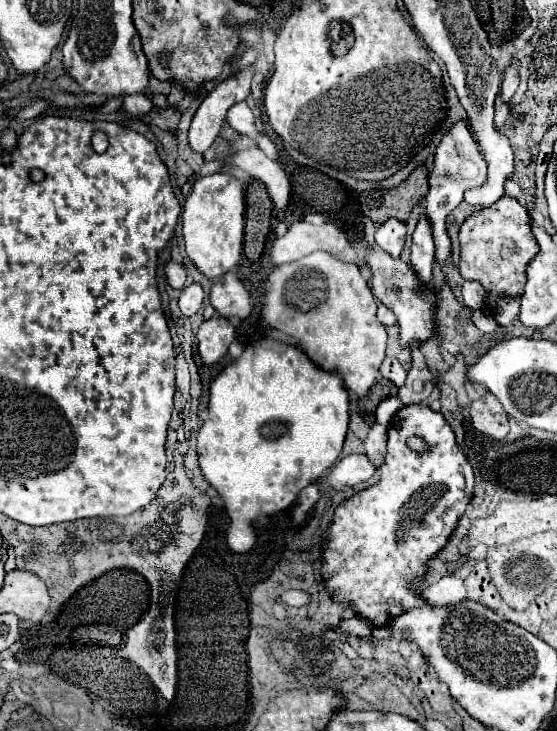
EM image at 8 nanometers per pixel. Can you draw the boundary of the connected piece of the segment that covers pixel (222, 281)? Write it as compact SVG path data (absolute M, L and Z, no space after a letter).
M227 272L219 280L215 280L215 284L211 286L209 300L211 306L217 310L217 314L223 318L231 318L231 316L249 318L253 310L251 296L243 280L235 272Z

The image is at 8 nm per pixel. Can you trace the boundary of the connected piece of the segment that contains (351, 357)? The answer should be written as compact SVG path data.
M313 252L291 264L277 266L269 274L265 282L265 306L261 310L261 316L265 324L269 324L271 328L295 336L301 342L303 352L317 366L325 370L337 370L345 386L351 388L359 398L365 398L369 388L379 376L379 366L385 358L385 342L387 342L385 326L377 320L375 312L377 312L375 296L369 284L363 280L357 264L341 262L325 252Z

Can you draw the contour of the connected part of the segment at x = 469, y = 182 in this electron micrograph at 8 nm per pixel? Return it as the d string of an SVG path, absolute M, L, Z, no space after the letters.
M457 120L435 150L433 172L429 174L429 192L425 196L425 214L429 216L435 234L435 260L443 268L449 256L449 236L445 230L445 218L453 208L457 208L463 202L463 192L479 186L479 182L483 182L485 176L487 176L487 166L479 158L479 150L475 150L475 140L471 138L471 132L467 130L465 122Z

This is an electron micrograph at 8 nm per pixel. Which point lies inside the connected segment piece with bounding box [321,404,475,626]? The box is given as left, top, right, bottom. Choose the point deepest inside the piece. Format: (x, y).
(378, 545)

